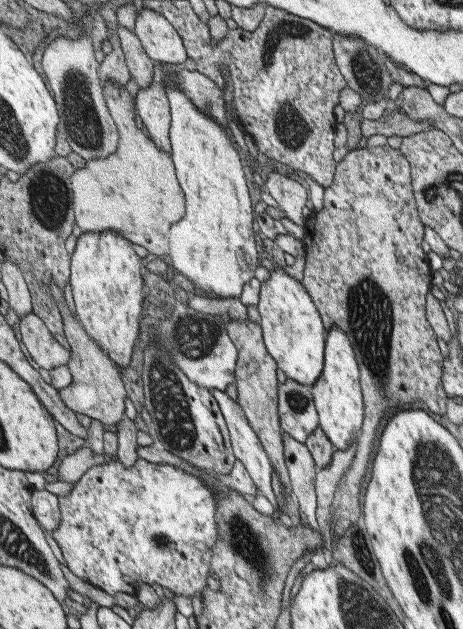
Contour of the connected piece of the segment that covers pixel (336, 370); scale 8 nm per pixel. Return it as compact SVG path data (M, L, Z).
M337 328L326 331L321 375L312 385L312 400L319 413L319 429L339 451L356 444L363 416L363 390L356 362L357 348L353 348L347 336L349 334L343 334Z

